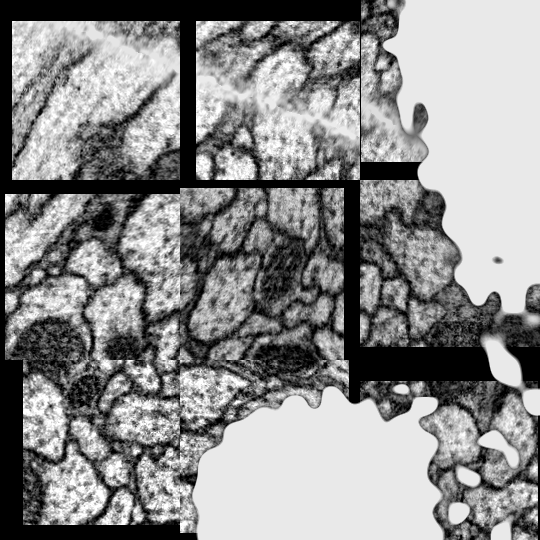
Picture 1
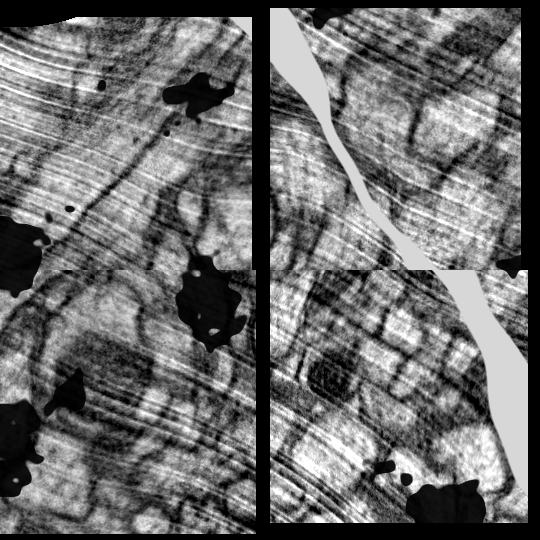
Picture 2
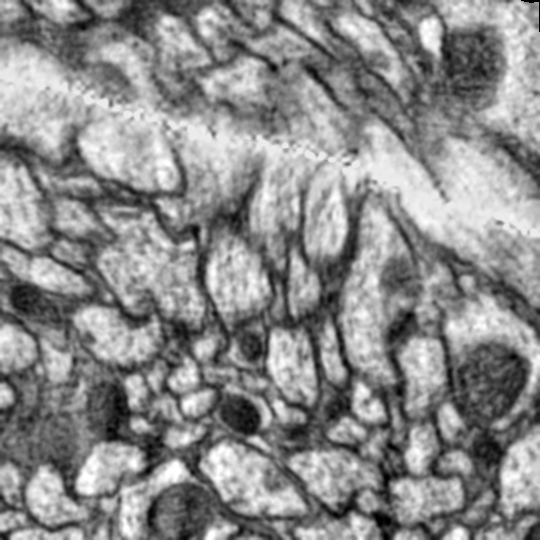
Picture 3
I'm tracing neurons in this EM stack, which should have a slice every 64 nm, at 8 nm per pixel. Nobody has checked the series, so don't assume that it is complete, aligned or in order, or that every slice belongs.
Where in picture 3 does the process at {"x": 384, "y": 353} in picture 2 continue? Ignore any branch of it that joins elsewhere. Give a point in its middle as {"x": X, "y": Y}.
{"x": 194, "y": 406}

